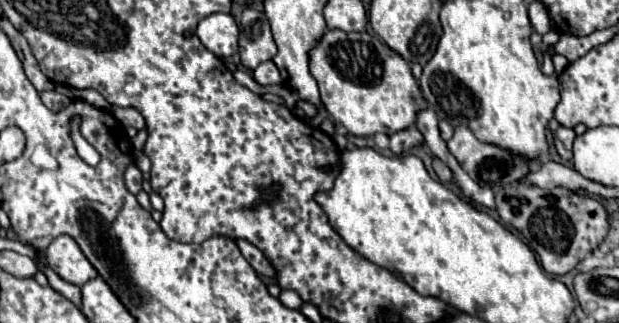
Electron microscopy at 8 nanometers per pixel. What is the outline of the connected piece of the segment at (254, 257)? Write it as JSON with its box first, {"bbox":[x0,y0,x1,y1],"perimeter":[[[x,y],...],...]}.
{"bbox":[235,240,275,276],"perimeter":[[[235,240],[235,242],[239,246],[239,250],[241,250],[241,254],[247,258],[247,262],[255,268],[255,272],[265,274],[265,276],[273,276],[275,274],[273,266],[267,262],[267,258],[261,254],[259,248],[255,248],[253,244],[249,244],[247,240]]]}

